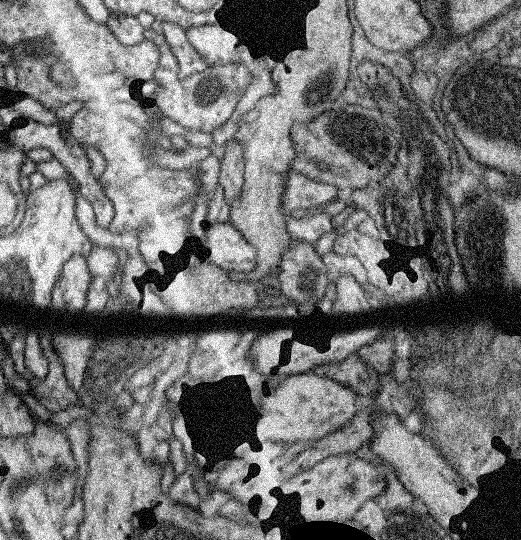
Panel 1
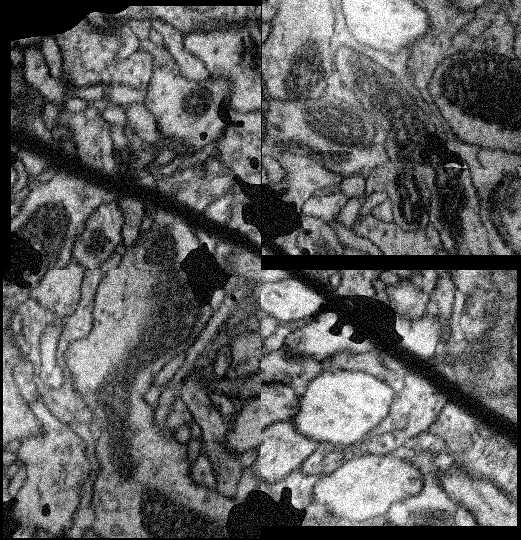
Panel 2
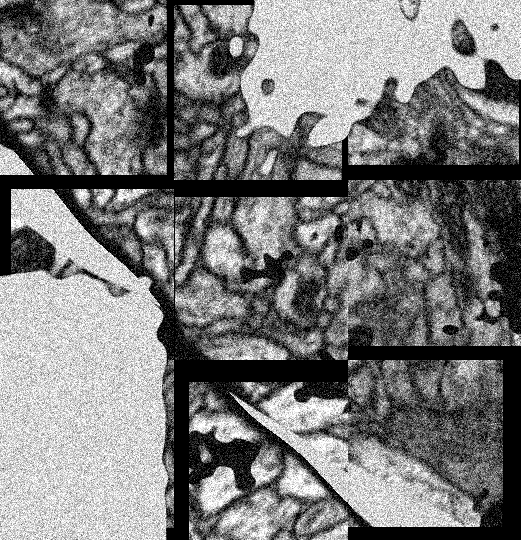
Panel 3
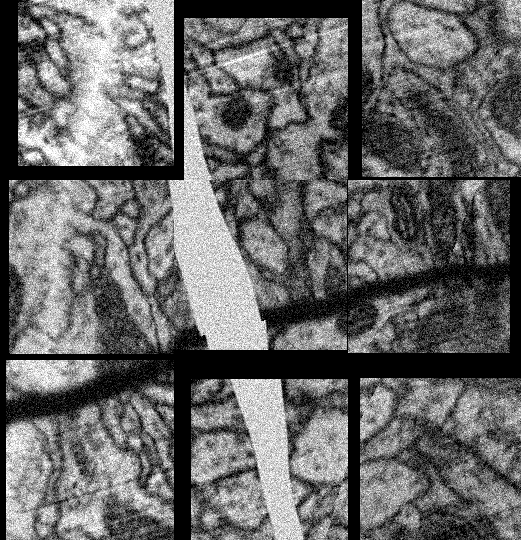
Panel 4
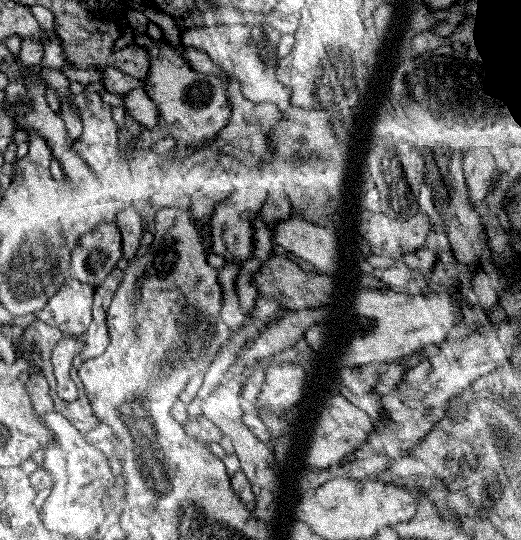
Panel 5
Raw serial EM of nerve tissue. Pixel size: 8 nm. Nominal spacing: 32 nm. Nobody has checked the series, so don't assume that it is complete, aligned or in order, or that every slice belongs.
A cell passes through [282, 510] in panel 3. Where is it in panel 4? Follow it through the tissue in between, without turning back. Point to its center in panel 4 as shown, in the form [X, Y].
[244, 502]

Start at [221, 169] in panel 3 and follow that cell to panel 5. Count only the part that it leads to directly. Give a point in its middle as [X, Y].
[276, 208]

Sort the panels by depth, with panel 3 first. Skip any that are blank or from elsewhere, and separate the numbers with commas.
3, 1, 4, 2, 5

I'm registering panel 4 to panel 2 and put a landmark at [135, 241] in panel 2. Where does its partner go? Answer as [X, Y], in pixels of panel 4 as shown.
[84, 286]

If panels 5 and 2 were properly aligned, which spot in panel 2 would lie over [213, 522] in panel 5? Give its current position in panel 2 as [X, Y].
[174, 502]

